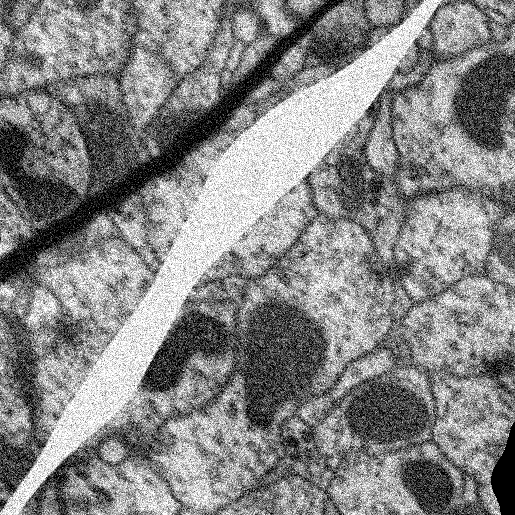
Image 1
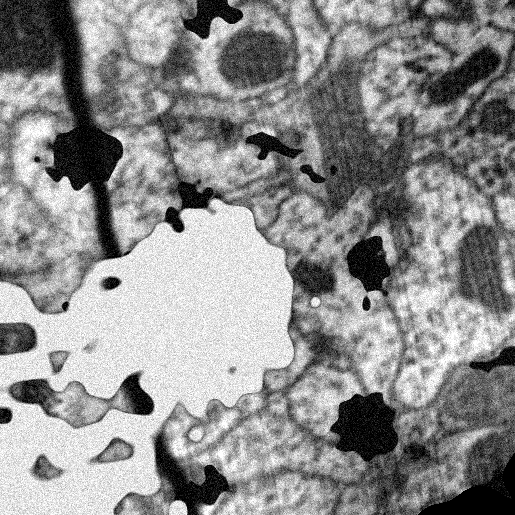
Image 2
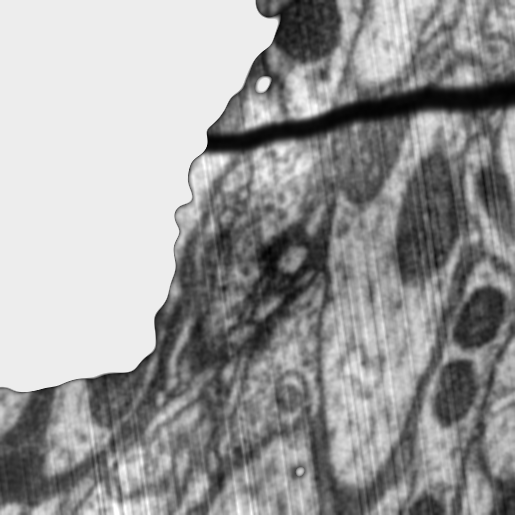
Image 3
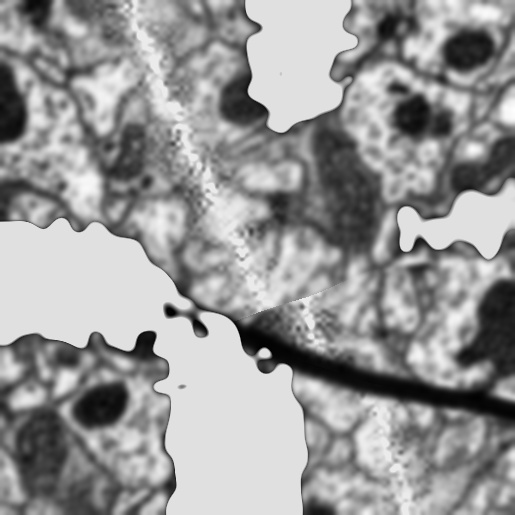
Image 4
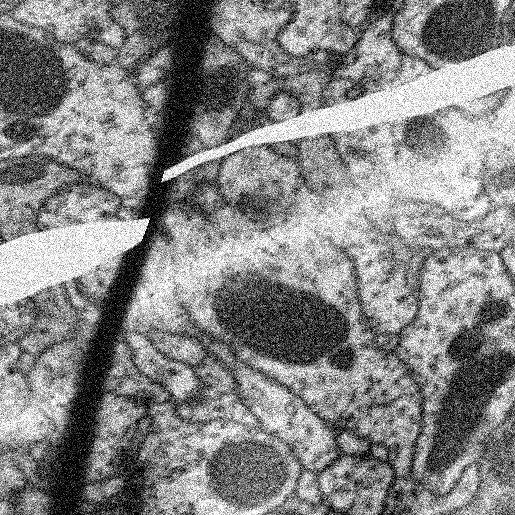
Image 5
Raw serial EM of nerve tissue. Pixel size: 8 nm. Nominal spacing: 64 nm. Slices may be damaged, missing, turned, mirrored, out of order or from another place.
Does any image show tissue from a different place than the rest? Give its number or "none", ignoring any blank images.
3

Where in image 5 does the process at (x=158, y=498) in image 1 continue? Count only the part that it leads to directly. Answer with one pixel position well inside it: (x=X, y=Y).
(x=356, y=486)

